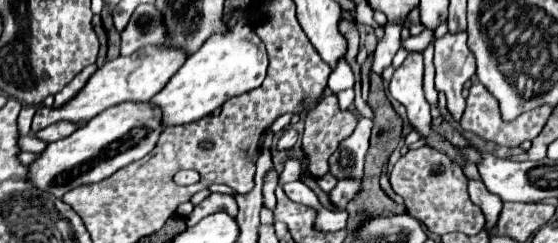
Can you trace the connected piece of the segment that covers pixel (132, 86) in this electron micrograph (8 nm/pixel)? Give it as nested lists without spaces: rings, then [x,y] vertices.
[[[143,46],[141,50],[133,52],[131,56],[119,56],[111,62],[105,62],[87,82],[87,86],[73,98],[69,100],[61,110],[53,110],[47,106],[41,106],[33,118],[31,132],[43,130],[45,126],[59,122],[59,120],[71,120],[71,122],[89,122],[95,118],[99,112],[117,106],[121,102],[133,100],[133,102],[143,102],[151,100],[155,94],[159,94],[161,88],[173,78],[173,74],[181,68],[189,54],[183,50],[173,50],[171,46]]]

